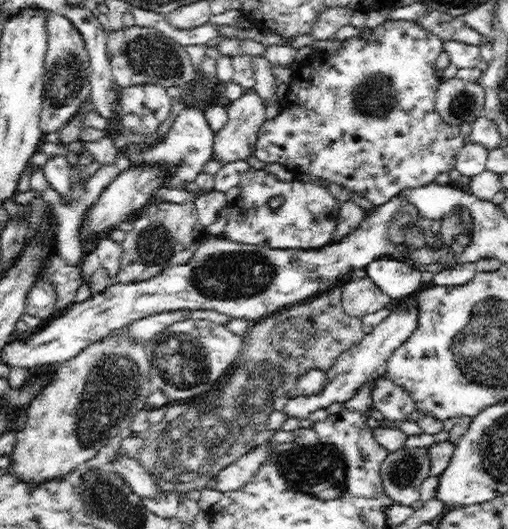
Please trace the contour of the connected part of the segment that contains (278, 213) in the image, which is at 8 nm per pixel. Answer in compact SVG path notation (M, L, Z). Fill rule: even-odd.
M250 167L244 172L232 195L232 204L233 211L222 237L241 244L282 250L319 250L333 242L333 233L339 222L340 201L328 192L327 186L299 178L282 181L263 169ZM274 197L284 199L276 209L270 207L270 199Z

